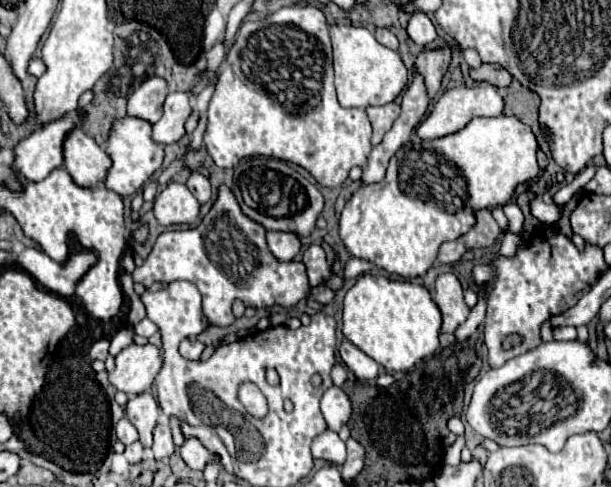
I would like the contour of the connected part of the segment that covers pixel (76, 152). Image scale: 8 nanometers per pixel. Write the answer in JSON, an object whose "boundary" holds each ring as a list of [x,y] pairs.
{"boundary":[[[79,127],[67,135],[63,151],[65,151],[65,169],[73,177],[75,185],[93,189],[107,179],[111,165],[109,155]]]}

